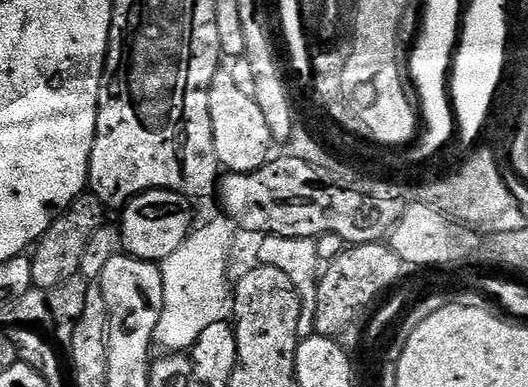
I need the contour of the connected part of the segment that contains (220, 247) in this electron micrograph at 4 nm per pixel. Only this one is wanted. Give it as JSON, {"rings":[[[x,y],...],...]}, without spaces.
{"rings":[[[226,217],[196,227],[179,246],[160,263],[163,278],[163,310],[154,341],[167,352],[187,352],[210,324],[222,321],[231,296],[231,280],[227,278],[229,260],[235,244],[237,228]]]}

